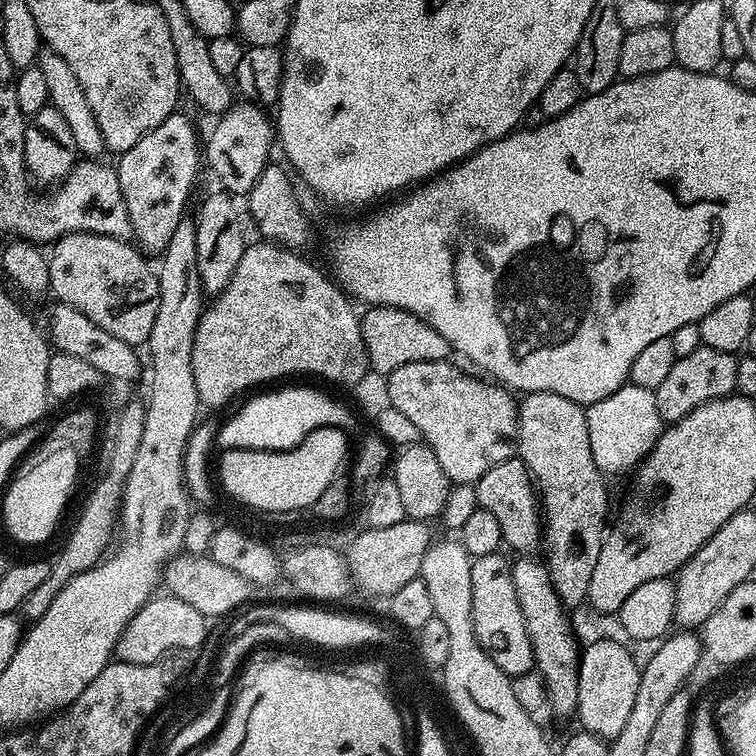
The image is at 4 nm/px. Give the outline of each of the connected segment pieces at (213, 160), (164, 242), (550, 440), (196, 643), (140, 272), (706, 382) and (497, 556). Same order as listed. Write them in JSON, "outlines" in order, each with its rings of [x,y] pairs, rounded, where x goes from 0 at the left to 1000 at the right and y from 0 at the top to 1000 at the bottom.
{"outlines":[[[[332,135],[311,136],[296,152],[290,155],[282,169],[276,185],[270,190],[270,212],[284,233],[291,238],[290,243],[299,254],[310,259],[325,259],[335,249],[336,241],[345,234],[347,225],[357,214],[357,196],[362,193],[364,168],[358,157],[348,149],[351,148],[343,139]]],[[[238,152],[220,156],[214,167],[204,167],[198,177],[183,183],[172,198],[157,202],[159,217],[152,218],[167,262],[167,278],[172,278],[175,311],[192,335],[216,336],[220,325],[225,325],[235,294],[246,288],[247,280],[243,279],[249,275],[259,231],[267,221],[267,185],[259,181],[258,167]]],[[[697,520],[685,534],[683,591],[687,607],[692,608],[712,647],[712,660],[717,668],[717,735],[725,747],[728,770],[733,772],[733,780],[747,804],[761,807],[778,792],[780,763],[786,761],[791,733],[796,733],[802,708],[799,687],[804,683],[800,631],[786,611],[786,601],[780,601],[780,569],[775,569],[774,536],[754,532],[754,526],[743,526],[743,521]]],[[[208,786],[192,796],[168,833],[159,840],[151,864],[152,872],[179,878],[197,878],[205,873],[216,873],[218,868],[234,860],[263,858],[276,840],[275,825],[272,816],[257,807],[251,796],[241,796],[226,786]]],[[[123,307],[83,312],[67,324],[63,339],[67,390],[114,415],[124,431],[135,431],[151,447],[176,458],[189,456],[204,437],[212,398],[212,366],[189,341],[187,329],[168,317]]],[[[930,458],[921,460],[918,468],[896,474],[892,485],[886,488],[886,496],[876,504],[876,511],[865,515],[870,532],[870,548],[878,554],[880,562],[907,553],[913,542],[934,532],[970,522],[974,519],[976,500],[974,479],[975,472],[970,467]]],[[[661,730],[628,737],[622,754],[622,775],[627,775],[627,839],[638,860],[643,860],[672,894],[681,897],[705,888],[709,872],[701,854],[701,839],[696,839],[690,802],[685,802],[685,786],[680,786],[673,737]]]]}

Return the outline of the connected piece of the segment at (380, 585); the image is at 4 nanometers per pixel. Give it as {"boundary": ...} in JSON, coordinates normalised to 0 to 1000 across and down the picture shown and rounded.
{"boundary":[[[536,685],[521,696],[504,698],[483,697],[478,709],[466,714],[466,721],[458,729],[460,759],[472,779],[478,778],[487,788],[508,788],[517,791],[537,770],[556,761],[558,738],[566,721],[573,718],[574,708],[565,692],[558,688]]]}

